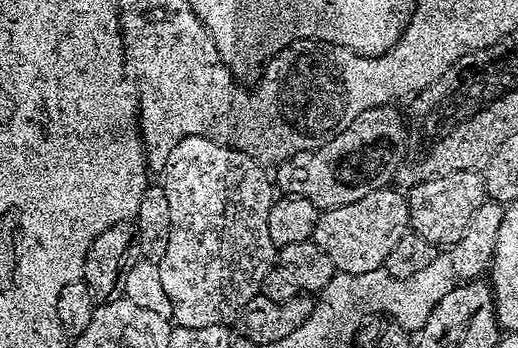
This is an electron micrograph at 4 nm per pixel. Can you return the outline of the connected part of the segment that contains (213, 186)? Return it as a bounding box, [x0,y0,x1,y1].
[160,134,279,326]

